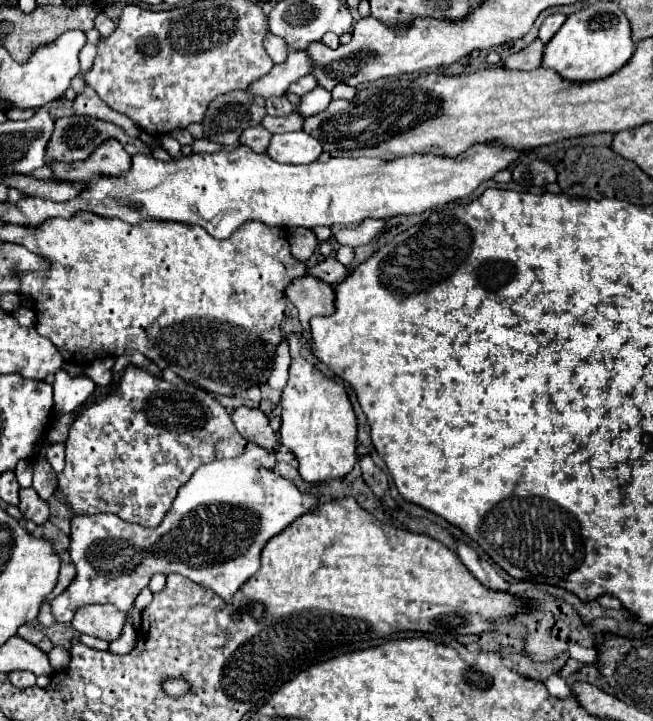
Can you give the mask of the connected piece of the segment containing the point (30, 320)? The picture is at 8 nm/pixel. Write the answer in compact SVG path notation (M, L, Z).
M20 306L16 312L12 312L12 318L20 324L20 326L32 326L34 324L34 310L30 310L30 308L26 308L26 306Z

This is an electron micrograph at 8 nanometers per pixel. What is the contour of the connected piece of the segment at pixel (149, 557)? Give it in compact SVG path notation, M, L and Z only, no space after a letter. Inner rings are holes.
M242 456L232 460L214 460L204 464L194 472L194 476L180 488L174 504L164 516L158 528L144 528L138 524L128 524L114 514L92 514L74 516L70 526L70 558L76 564L76 578L72 584L52 600L52 614L56 622L72 622L78 608L86 604L114 604L129 616L134 598L144 590L154 574L178 572L204 588L214 590L224 600L232 600L232 594L260 568L260 552L264 544L280 534L292 520L300 514L310 512L318 506L318 498L312 494L302 494L290 480L278 476L274 470L262 468L254 460L244 460Z

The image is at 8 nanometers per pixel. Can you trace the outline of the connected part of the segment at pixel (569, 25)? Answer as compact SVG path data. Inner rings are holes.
M596 2L596 6L584 8L584 10L568 16L566 24L544 46L542 66L552 68L556 74L560 74L568 82L592 82L592 80L600 80L600 78L606 78L606 76L618 72L630 60L632 50L634 50L634 42L630 36L630 24L628 24L628 18L624 16L624 12L620 10L620 6L614 2Z

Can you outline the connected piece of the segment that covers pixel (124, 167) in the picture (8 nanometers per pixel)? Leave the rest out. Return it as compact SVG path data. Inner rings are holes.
M110 138L102 142L84 162L52 162L52 172L58 180L86 184L88 180L98 176L120 176L128 172L130 166L130 154L122 148L122 144L116 138Z

